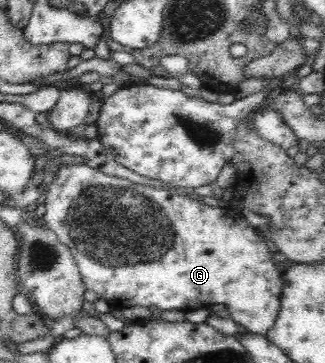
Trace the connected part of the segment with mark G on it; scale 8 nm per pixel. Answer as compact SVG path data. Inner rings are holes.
M81 163L59 164L52 176L53 181L48 184L43 202L43 207L45 207L45 214L41 218L43 226L53 231L57 241L69 249L69 252L73 255L73 260L77 263L79 274L86 288L93 290L97 297L106 300L110 308L121 310L133 306L144 306L150 309L155 306L159 311L179 310L186 313L198 308L209 308L215 304L225 304L225 309L230 313L233 321L243 326L251 334L266 335L268 330L274 326L280 306L283 277L273 263L272 252L269 251L269 247L259 238L254 227L245 221L240 209L230 206L209 206L201 200L192 199L187 195L179 195L174 187L173 190L165 190L165 187L161 190L155 190L148 184L135 184L124 178L112 177Z

